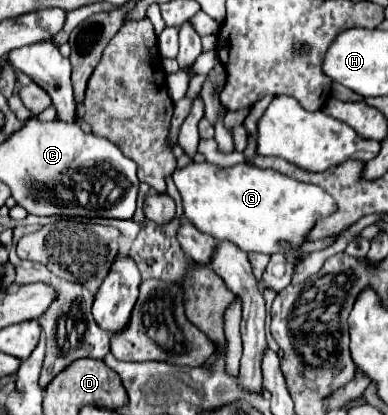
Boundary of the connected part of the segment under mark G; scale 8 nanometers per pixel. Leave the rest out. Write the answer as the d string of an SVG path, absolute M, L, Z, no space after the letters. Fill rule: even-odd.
M191 162L183 170L175 170L173 180L183 198L185 218L197 230L215 240L237 244L237 248L247 254L285 254L287 248L281 246L281 242L285 242L289 250L299 250L303 242L307 242L317 220L331 216L337 210L335 200L323 188L249 164L219 168L209 162Z

